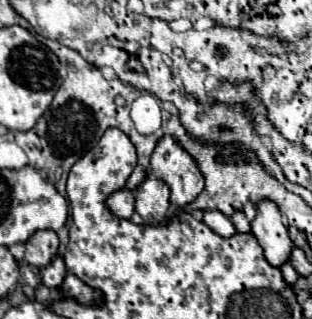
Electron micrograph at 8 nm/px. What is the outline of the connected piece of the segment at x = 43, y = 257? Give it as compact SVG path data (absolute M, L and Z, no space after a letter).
M37 231L27 243L25 243L27 251L25 251L25 263L29 267L47 267L53 257L57 255L57 247L59 247L59 239L55 231Z

